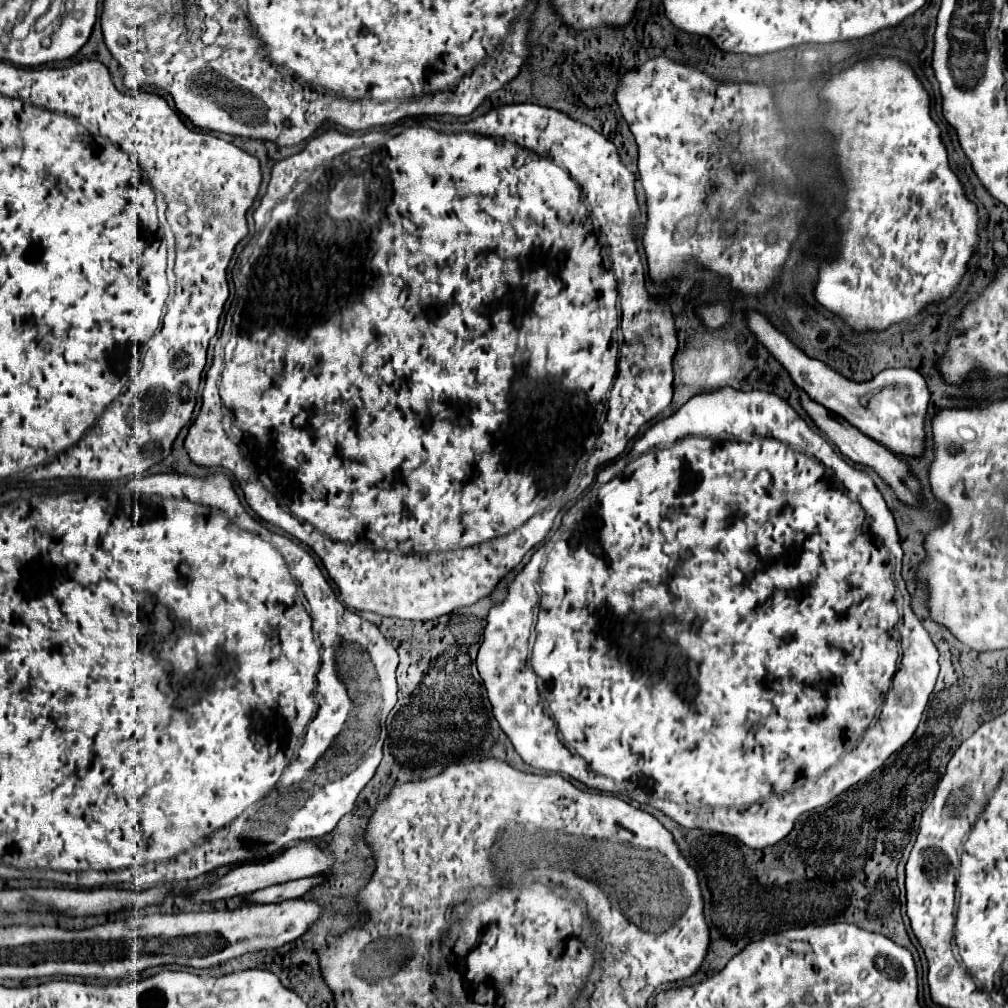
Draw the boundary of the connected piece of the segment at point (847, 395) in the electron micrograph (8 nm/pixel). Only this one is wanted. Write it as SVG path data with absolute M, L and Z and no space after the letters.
M756 311L748 313L748 327L756 335L756 339L784 363L786 371L790 373L792 381L816 403L824 405L836 415L844 417L848 423L858 427L866 437L874 439L876 443L884 445L888 451L906 457L920 457L924 453L924 439L926 439L926 413L930 405L930 393L926 387L924 377L914 369L886 369L878 373L872 381L856 383L818 359L806 357L800 349L796 349L786 335L776 331L768 319Z

